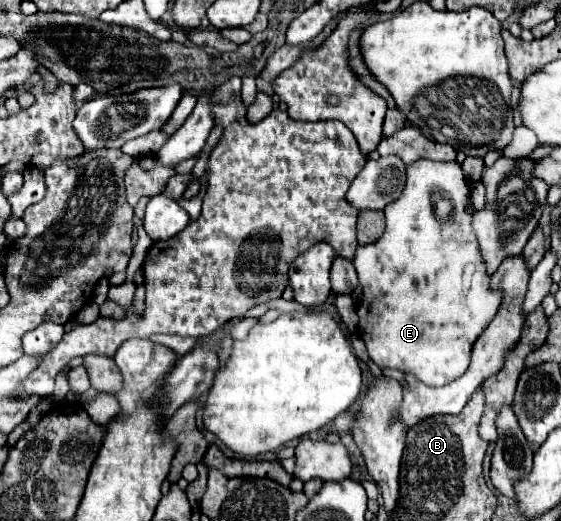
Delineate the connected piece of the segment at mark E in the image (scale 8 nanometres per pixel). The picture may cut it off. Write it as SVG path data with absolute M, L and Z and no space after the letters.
M417 160L413 164L407 166L407 184L405 190L401 192L401 196L389 204L389 208L385 208L385 218L387 218L387 226L383 236L373 242L373 244L365 244L361 248L357 248L353 264L359 276L359 284L363 288L361 300L357 304L357 314L359 314L359 334L365 340L365 346L369 350L371 360L379 366L379 368L389 368L389 370L401 370L405 376L413 376L419 382L427 384L427 386L445 386L453 380L457 380L459 376L465 374L465 370L469 368L471 362L471 348L473 342L477 340L477 336L485 330L485 326L493 320L493 316L499 310L499 304L503 300L503 292L501 290L493 290L491 288L491 276L487 274L487 266L485 260L481 256L479 250L479 242L477 236L473 232L473 214L475 208L471 204L471 188L467 184L467 178L461 170L461 166L457 162L435 162L435 160Z

